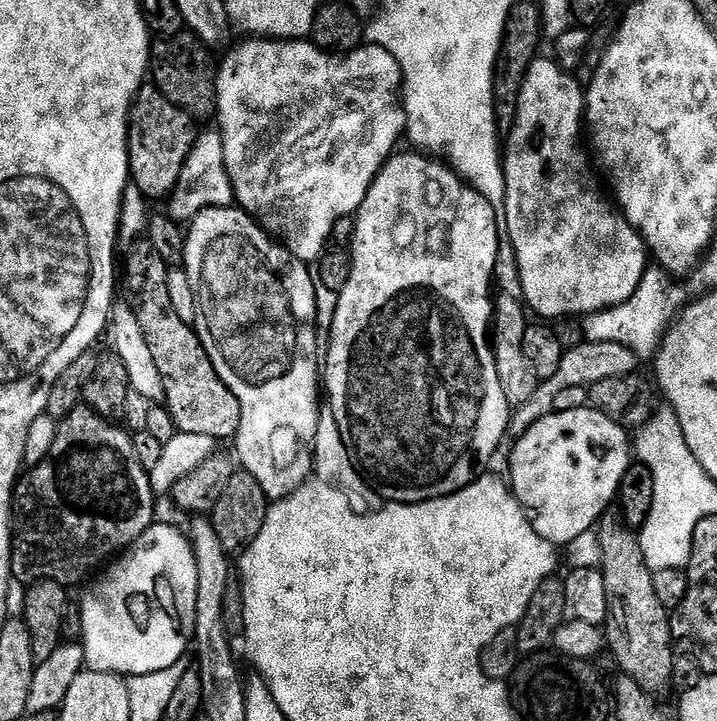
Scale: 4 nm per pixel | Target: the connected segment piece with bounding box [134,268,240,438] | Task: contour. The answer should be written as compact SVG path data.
M160 268L150 270L150 282L146 288L146 298L142 298L140 309L134 312L134 320L140 324L142 334L157 363L164 380L166 407L171 413L175 427L190 434L206 434L213 438L219 436L235 437L240 424L240 403L238 398L218 378L214 362L206 354L193 325L182 322L171 301L169 284L152 284L160 274Z

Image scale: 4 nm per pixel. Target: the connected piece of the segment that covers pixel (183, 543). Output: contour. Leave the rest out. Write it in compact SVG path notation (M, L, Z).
M153 522L136 540L135 547L125 551L116 562L117 564L85 594L84 601L80 604L80 628L84 631L82 647L85 665L94 672L115 672L117 674L136 676L150 674L158 670L166 670L167 667L174 666L179 660L184 660L186 656L184 651L187 648L189 651L190 641L193 639L193 632L195 630L195 602L198 597L198 566L195 564L195 554L192 553L189 537L183 531L180 533L178 529L171 528L168 524Z

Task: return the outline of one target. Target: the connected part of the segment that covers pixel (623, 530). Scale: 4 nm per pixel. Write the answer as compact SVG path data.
M617 505L603 513L596 531L602 546L601 572L605 583L607 618L604 623L605 643L619 671L634 678L649 696L674 683L664 668L672 664L674 641L672 639L669 609L658 601L654 591L653 570L642 554L639 535L624 523L624 515Z

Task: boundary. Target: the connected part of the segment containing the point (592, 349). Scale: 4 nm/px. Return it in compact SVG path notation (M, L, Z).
M581 342L576 348L567 349L562 362L558 366L557 373L550 379L539 381L535 388L534 396L511 413L507 437L514 442L519 440L534 422L538 422L554 412L554 398L558 394L562 394L563 390L568 390L572 386L588 388L594 382L602 382L606 378L630 376L637 371L635 368L636 352L628 344L619 344L618 342Z

